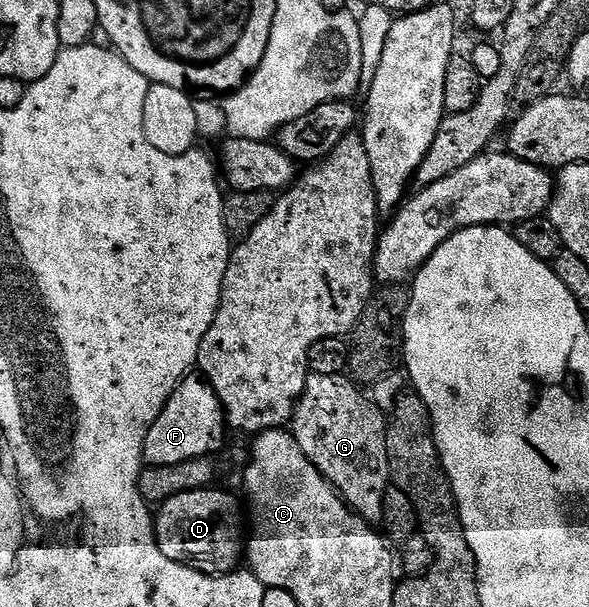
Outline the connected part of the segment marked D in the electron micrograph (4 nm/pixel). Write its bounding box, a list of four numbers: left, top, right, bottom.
[154,489,245,575]

